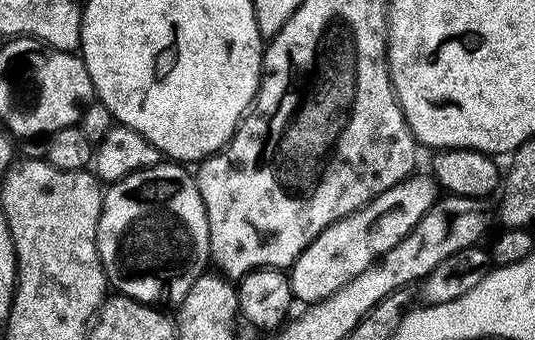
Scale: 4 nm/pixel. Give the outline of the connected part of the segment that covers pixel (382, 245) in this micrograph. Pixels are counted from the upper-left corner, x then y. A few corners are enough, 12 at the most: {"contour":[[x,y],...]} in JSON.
{"contour":[[413,175],[320,233],[289,272],[322,303],[381,264],[439,201]]}

